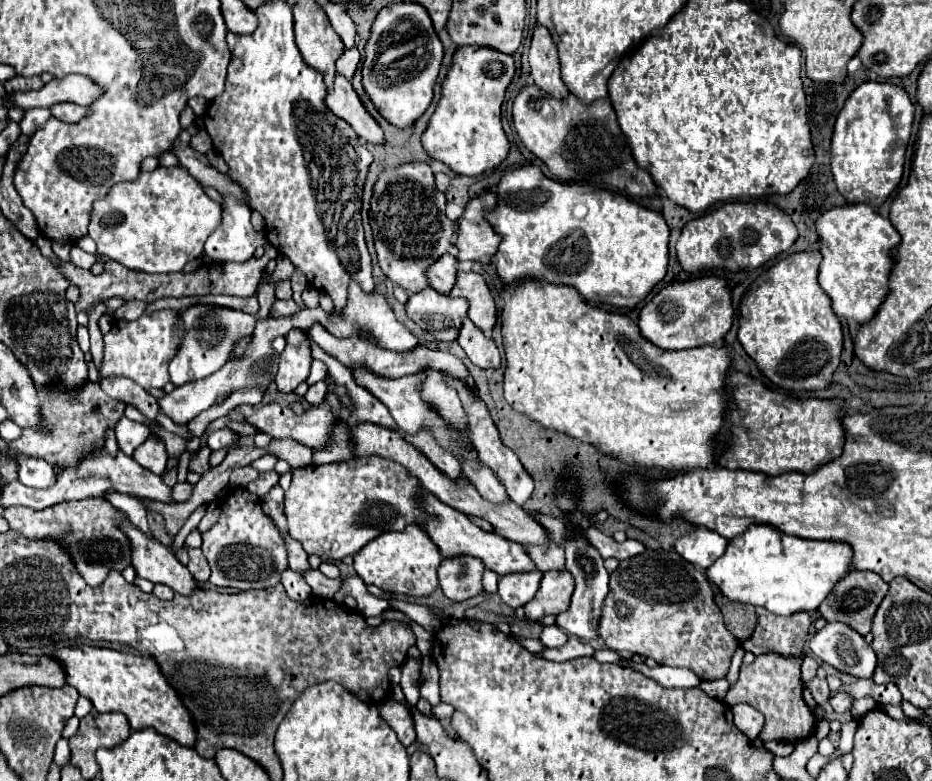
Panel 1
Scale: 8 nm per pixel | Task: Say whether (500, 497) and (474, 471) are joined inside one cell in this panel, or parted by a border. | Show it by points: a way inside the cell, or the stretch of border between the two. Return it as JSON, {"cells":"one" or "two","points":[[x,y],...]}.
{"cells":"one","points":[[498,492]]}

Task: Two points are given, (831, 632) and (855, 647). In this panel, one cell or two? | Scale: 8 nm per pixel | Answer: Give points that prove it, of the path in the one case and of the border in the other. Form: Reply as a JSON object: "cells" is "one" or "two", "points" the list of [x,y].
{"cells":"one","points":[[842,628],[856,640]]}

